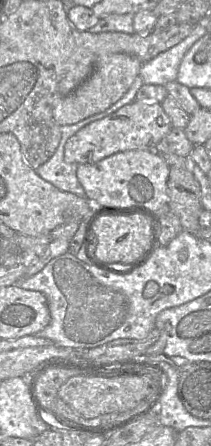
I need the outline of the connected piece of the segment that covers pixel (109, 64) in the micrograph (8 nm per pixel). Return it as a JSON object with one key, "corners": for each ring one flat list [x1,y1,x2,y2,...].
{"corners":[[124,53,100,58,93,73,72,93,62,98,53,108,53,118,60,126,76,124,101,113,120,100,139,75,142,62]]}

